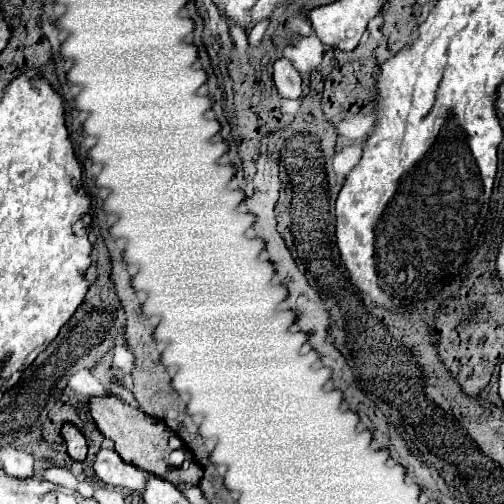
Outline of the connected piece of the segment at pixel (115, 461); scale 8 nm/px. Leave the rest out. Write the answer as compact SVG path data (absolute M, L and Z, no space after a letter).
M104 446L96 454L94 472L106 484L136 490L136 492L144 490L144 480L146 480L146 474L148 474L146 470L142 470L142 468L130 464L130 462L124 462L116 454L116 450L104 448Z

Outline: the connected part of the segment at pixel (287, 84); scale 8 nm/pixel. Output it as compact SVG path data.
M278 58L274 62L274 72L272 72L276 90L282 98L300 98L302 92L302 78L298 74L298 70L292 66L292 62L288 58Z

